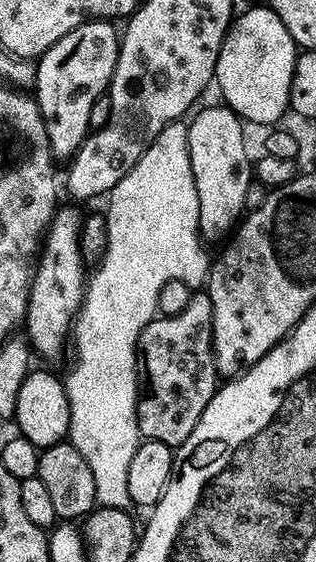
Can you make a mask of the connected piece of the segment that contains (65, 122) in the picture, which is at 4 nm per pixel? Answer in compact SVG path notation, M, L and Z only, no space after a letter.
M111 20L82 22L77 28L65 32L53 48L37 59L39 67L33 70L33 97L41 108L52 159L74 158L92 129L91 113L99 97L108 93L111 77L117 68L121 34L115 26L116 23Z

